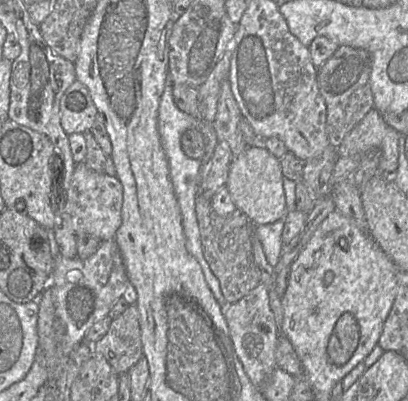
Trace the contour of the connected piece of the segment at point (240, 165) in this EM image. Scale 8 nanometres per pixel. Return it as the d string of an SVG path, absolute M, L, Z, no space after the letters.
M248 147L233 157L226 187L236 207L242 210L254 225L263 225L284 220L288 213L283 179L278 158L264 147Z

